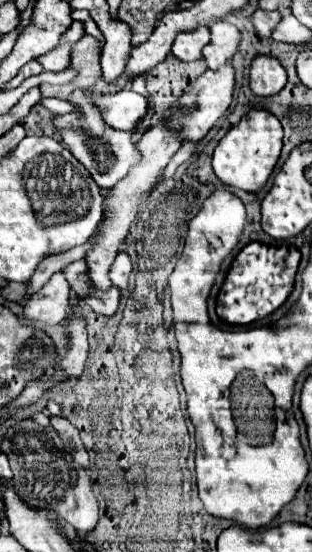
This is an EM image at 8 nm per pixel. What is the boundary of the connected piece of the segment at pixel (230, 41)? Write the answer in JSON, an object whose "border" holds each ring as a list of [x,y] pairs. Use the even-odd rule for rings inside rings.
{"border":[[[217,21],[211,25],[211,41],[203,47],[203,59],[209,69],[219,69],[223,63],[231,61],[237,51],[241,33],[235,25],[227,21]]]}

